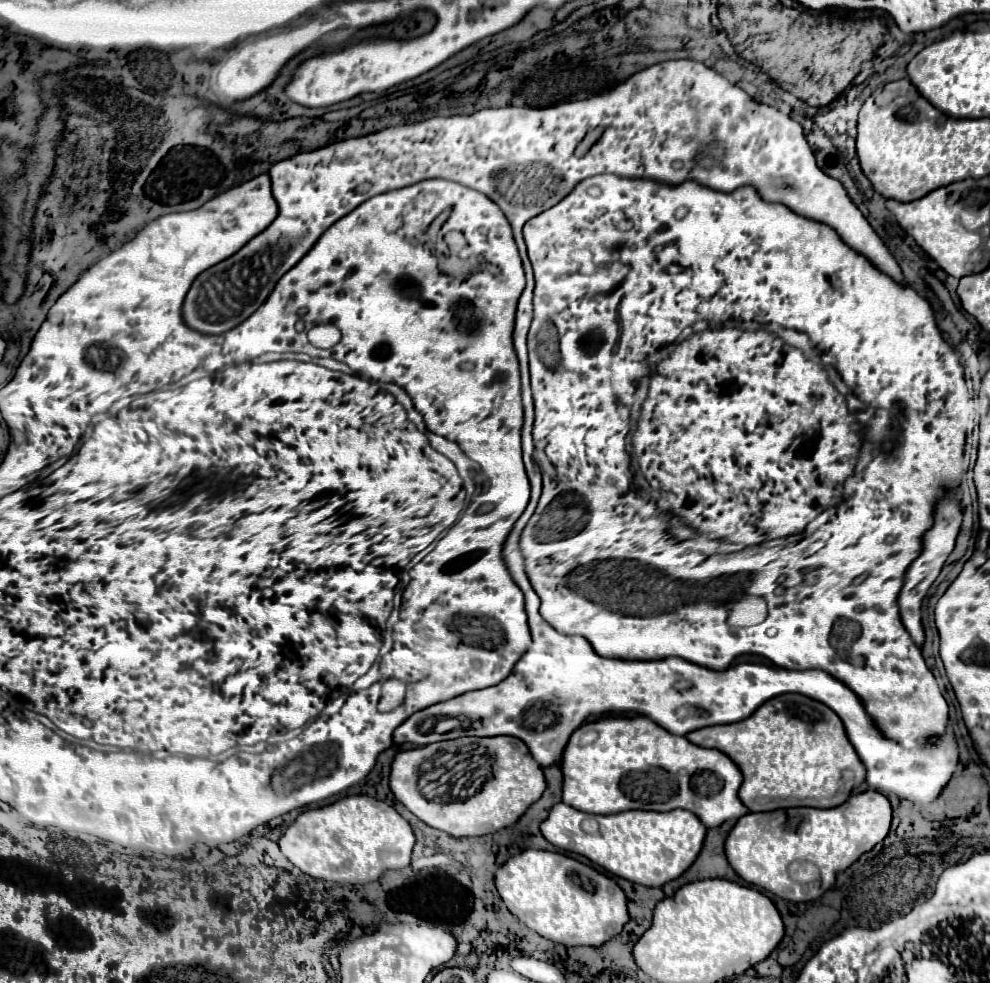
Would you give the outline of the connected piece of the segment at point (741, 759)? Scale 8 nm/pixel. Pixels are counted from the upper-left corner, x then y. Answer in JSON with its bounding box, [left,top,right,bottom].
[686,693,866,813]

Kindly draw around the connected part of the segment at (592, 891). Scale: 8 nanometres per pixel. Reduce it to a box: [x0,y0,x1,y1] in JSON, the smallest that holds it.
[496,849,628,947]

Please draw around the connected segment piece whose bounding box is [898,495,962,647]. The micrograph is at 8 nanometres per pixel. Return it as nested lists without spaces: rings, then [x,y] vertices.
[[[954,497],[950,499],[940,499],[938,501],[938,507],[936,507],[936,521],[934,521],[934,527],[926,533],[924,537],[924,549],[920,553],[920,557],[908,567],[906,571],[906,583],[902,587],[902,593],[900,593],[900,615],[902,615],[902,623],[904,627],[908,629],[908,633],[912,635],[914,643],[918,647],[922,647],[924,643],[924,629],[922,629],[922,621],[920,621],[920,609],[922,609],[922,599],[926,597],[930,585],[934,583],[934,579],[938,577],[940,569],[944,567],[948,555],[952,553],[954,549],[954,543],[956,543],[956,535],[960,531],[960,523],[962,523],[962,509],[960,509],[960,499]]]

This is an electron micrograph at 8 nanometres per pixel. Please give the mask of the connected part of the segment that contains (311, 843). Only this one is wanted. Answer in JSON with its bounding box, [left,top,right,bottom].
[278,797,414,883]

